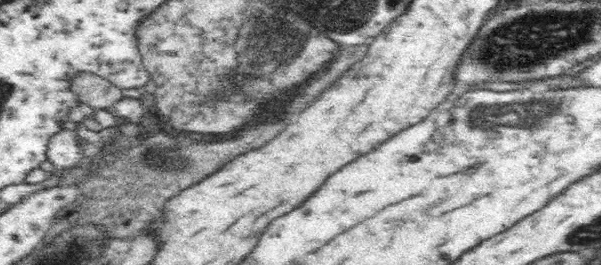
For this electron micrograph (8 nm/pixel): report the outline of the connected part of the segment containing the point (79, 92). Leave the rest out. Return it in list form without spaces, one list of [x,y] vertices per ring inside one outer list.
[[[79,71],[67,79],[70,92],[78,103],[88,107],[110,110],[119,100],[122,100],[122,89],[91,72]]]

